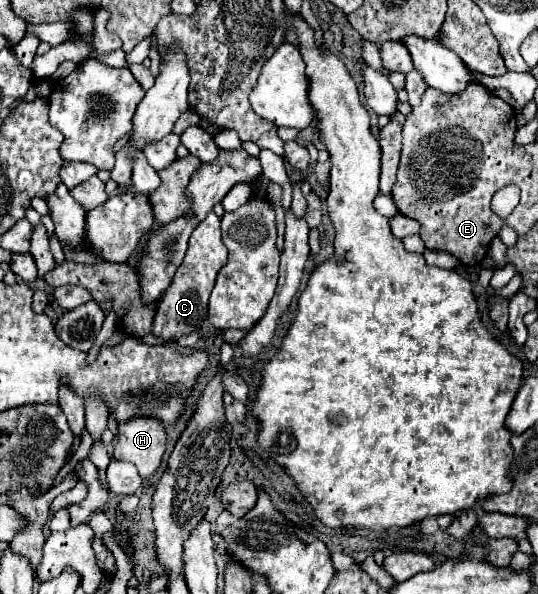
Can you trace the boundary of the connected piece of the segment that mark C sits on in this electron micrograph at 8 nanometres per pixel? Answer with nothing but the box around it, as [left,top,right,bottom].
[153,213,227,341]

